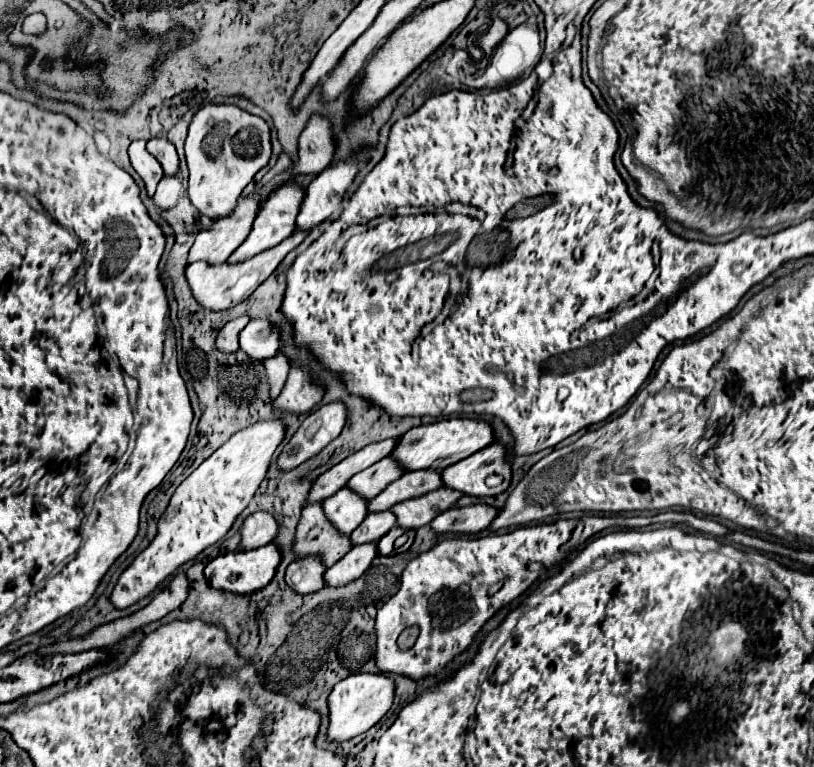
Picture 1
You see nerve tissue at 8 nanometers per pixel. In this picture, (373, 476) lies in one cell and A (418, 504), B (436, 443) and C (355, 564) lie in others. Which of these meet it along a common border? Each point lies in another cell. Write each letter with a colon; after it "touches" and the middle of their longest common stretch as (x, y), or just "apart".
A: apart
B: touches (397, 462)
C: apart

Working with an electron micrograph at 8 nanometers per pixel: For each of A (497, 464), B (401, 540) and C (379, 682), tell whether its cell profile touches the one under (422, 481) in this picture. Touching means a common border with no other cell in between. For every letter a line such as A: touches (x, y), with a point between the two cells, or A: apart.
A: touches (442, 478)
B: apart
C: apart

